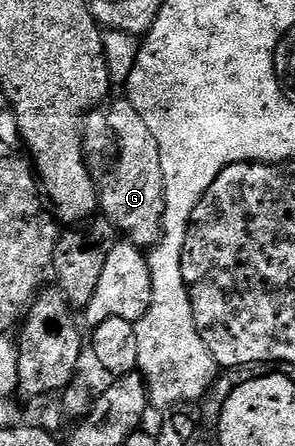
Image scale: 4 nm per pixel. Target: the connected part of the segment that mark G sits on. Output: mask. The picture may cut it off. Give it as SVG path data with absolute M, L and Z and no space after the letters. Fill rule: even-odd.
M130 106L124 108L100 107L92 111L81 125L83 150L87 162L87 169L95 183L95 190L99 193L99 208L121 231L126 239L137 247L150 250L159 243L163 234L163 174L161 172L161 150L157 150L157 138L149 131L149 126L137 114L137 110Z

